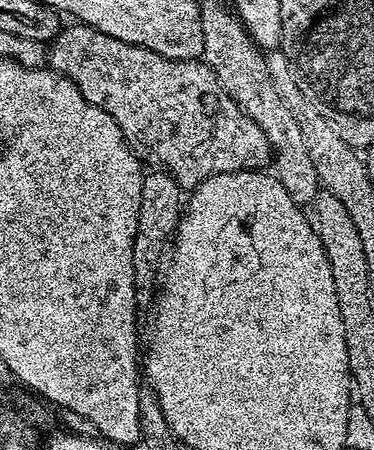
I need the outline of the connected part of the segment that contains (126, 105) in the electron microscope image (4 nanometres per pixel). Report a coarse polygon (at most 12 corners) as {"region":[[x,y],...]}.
{"region":[[72,22],[47,67],[118,122],[141,161],[194,189],[264,170],[268,140],[200,140],[203,59]]}

